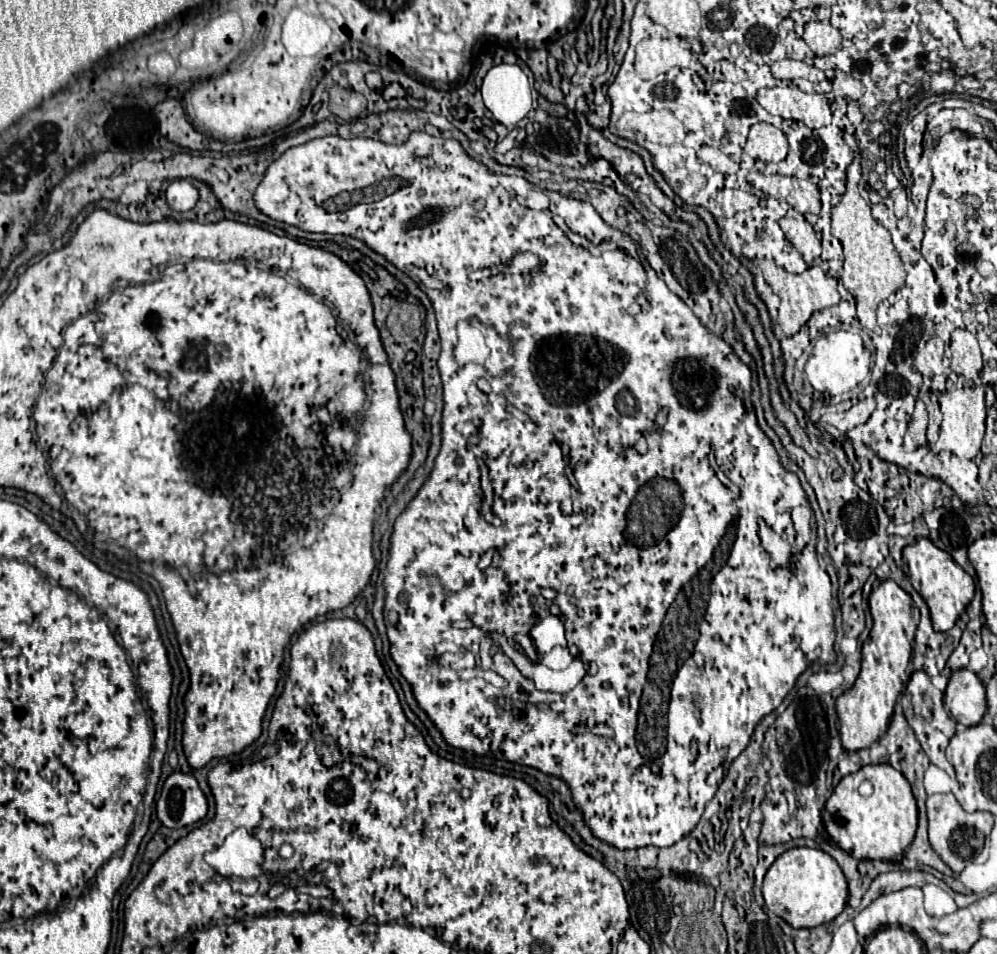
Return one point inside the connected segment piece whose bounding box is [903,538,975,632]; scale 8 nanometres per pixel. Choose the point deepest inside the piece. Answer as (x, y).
(947, 589)

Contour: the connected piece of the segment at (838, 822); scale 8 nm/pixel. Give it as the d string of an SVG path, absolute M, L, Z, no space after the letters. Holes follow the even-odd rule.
M875 764L875 766L863 766L859 772L853 772L849 776L845 776L833 790L831 798L825 802L825 810L823 810L823 824L827 834L831 836L831 840L843 848L847 854L855 856L857 860L893 860L895 856L903 854L907 844L911 844L913 836L915 836L915 828L917 828L917 804L915 804L915 796L911 792L911 786L907 784L907 778L897 772L895 768L891 768L889 764ZM861 782L871 782L873 792L869 796L861 796L859 794L859 786Z

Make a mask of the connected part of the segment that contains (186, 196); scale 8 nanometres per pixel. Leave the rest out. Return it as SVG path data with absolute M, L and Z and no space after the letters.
M173 180L167 188L167 204L177 212L191 210L199 200L199 190L189 180Z

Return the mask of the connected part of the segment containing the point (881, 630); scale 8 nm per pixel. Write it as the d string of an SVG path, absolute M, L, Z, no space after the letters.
M883 580L877 588L873 588L869 596L869 608L873 616L873 628L861 650L861 672L855 684L845 690L835 704L839 716L839 734L845 750L867 748L881 734L885 734L893 706L909 680L905 668L911 660L911 644L919 624L919 608L913 604L913 598L893 580Z

